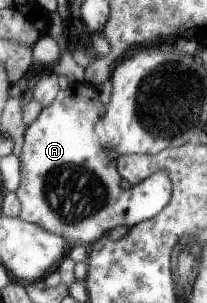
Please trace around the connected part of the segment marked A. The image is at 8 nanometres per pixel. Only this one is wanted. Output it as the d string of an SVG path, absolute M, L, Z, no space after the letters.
M85 81L73 83L69 88L60 90L53 102L41 110L37 120L27 127L19 156L21 179L16 196L18 202L21 202L21 212L18 218L51 234L57 234L69 242L88 245L117 226L128 226L131 229L157 216L169 204L172 183L167 172L163 170L147 176L137 186L129 189L120 186L122 177L116 164L119 154L113 150L105 150L93 130L97 120L105 114L105 108L94 86Z

